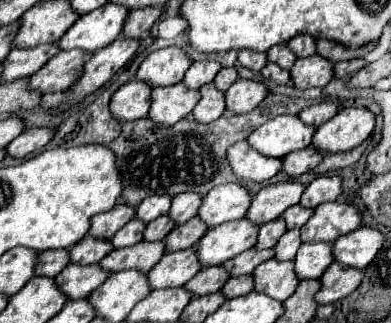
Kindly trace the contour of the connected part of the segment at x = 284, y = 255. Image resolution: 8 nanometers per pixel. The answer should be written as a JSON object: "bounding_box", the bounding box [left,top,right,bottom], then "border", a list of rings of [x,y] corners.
{"bounding_box":[274,227,302,261],"border":[[[296,227],[296,229],[286,231],[286,233],[278,239],[278,245],[274,247],[274,251],[276,251],[276,259],[280,259],[280,261],[294,259],[294,257],[296,257],[296,251],[298,251],[300,245],[302,245],[302,241],[300,241],[300,229]]]}

